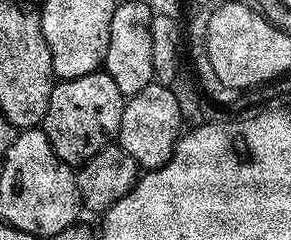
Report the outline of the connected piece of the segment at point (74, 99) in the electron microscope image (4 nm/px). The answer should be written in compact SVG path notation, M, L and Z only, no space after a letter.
M105 71L68 81L59 79L53 87L53 95L49 95L49 111L45 111L41 128L58 157L66 165L78 167L118 138L124 104L121 87L117 87Z

